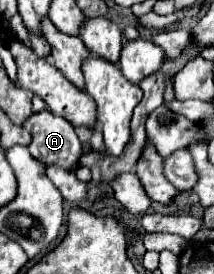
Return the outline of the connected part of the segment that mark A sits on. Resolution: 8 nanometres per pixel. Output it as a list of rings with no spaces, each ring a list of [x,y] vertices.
[[[45,108],[27,118],[23,128],[33,136],[29,150],[35,158],[41,158],[41,162],[49,166],[61,166],[69,172],[77,168],[83,148],[71,122]]]

